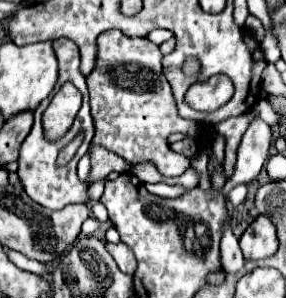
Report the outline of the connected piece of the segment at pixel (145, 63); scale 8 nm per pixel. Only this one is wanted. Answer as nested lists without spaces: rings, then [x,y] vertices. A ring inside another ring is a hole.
[[[107,31],[97,39],[97,61],[87,77],[91,115],[95,121],[93,145],[101,145],[121,155],[127,163],[137,165],[151,161],[167,177],[181,175],[189,167],[185,155],[173,153],[167,145],[171,133],[195,135],[195,121],[177,115],[171,87],[161,73],[161,51],[145,37],[127,37],[121,31]]]

